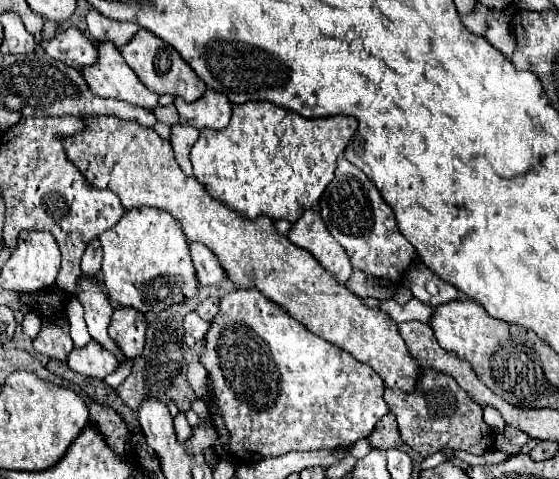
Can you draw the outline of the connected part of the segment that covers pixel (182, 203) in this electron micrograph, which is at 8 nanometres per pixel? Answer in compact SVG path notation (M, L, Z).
M88 115L84 117L84 125L86 125L84 131L76 133L74 137L60 137L60 141L64 145L66 157L84 173L84 177L90 181L92 187L114 191L120 197L120 203L126 211L134 207L156 207L170 213L180 223L188 241L198 241L206 245L218 257L222 269L226 271L226 277L236 287L258 289L264 297L284 307L296 321L302 321L302 325L308 327L314 335L330 341L336 347L342 347L358 361L370 365L382 377L386 387L402 389L406 393L414 391L420 367L408 353L394 321L384 311L372 311L370 307L366 307L350 289L338 285L334 277L328 271L324 271L308 251L292 245L286 237L278 235L274 229L274 221L270 217L248 219L228 209L226 205L218 203L206 191L206 187L202 187L194 177L186 177L182 173L182 169L174 161L172 145L168 141L162 141L154 129L146 129L134 121L124 121L106 115Z

